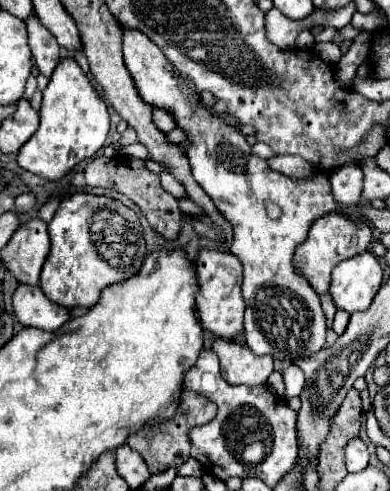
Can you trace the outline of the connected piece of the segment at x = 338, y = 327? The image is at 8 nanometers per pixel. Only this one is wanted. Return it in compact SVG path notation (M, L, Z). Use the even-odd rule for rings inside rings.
M336 312L336 316L334 316L334 322L332 322L332 330L340 336L340 334L344 334L344 330L346 330L346 326L348 326L348 320L350 320L350 314L348 312Z

